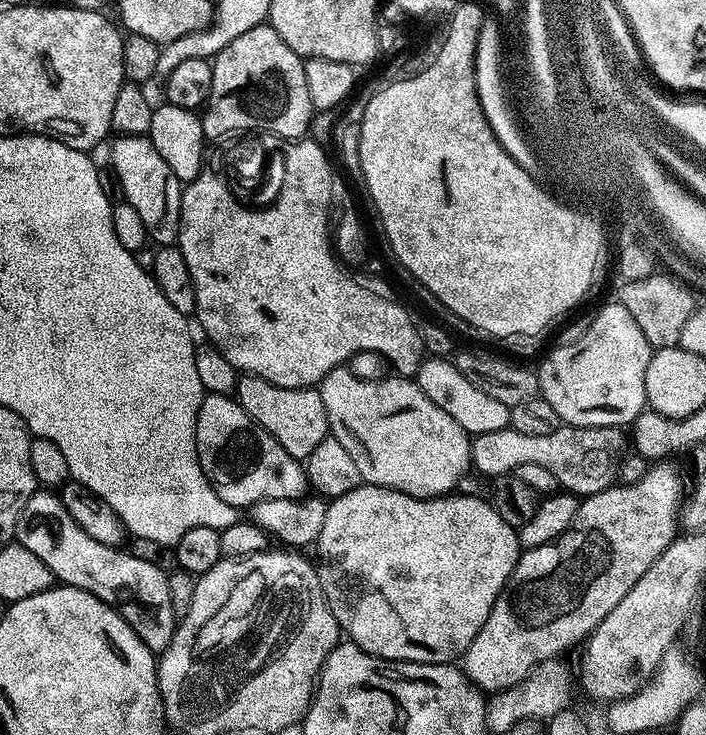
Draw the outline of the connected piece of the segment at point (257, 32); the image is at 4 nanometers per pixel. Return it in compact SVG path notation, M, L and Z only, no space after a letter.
M265 22L246 30L246 34L229 40L222 51L211 61L212 81L208 103L202 109L204 138L208 142L220 142L231 132L273 132L273 137L282 140L299 140L308 136L308 127L314 115L310 102L310 90L306 90L304 60Z

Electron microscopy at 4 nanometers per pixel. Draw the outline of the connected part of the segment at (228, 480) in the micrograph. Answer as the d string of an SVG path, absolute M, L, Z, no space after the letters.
M205 395L198 410L196 449L198 462L218 498L237 510L270 498L299 500L309 491L303 463L286 454L269 432L252 421L242 405L227 396Z

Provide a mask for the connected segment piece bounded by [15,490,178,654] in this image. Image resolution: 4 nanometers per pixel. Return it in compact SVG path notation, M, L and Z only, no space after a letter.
M55 491L33 492L20 511L15 539L37 558L42 558L61 585L81 588L102 602L115 606L120 617L154 654L163 654L170 646L178 617L170 606L168 573L150 562L142 562L142 558L133 556L131 551L94 542L94 538L90 538L90 534L86 534L86 530L82 530L74 518L70 518Z

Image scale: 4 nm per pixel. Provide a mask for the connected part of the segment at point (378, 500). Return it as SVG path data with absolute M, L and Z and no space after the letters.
M361 483L360 487L350 490L350 494L342 494L337 500L331 501L331 503L328 504L326 522L322 522L322 534L316 540L314 551L316 551L317 556L315 556L315 559L318 561L320 585L324 591L326 602L334 614L334 618L340 624L341 633L343 633L351 643L356 644L363 652L369 652L372 656L380 656L383 660L405 660L406 662L418 662L419 664L451 664L459 661L461 657L463 657L464 651L470 646L470 642L478 634L478 630L482 630L486 618L490 618L490 610L494 606L496 599L500 596L500 592L506 586L506 582L510 578L514 566L520 561L522 549L520 547L520 537L517 529L512 528L510 522L506 522L506 518L502 518L502 514L498 514L498 510L493 508L489 501L480 500L474 496L462 496L459 494L449 494L447 496L437 496L430 500L420 500L416 496L407 496L393 488L379 488L376 484Z

